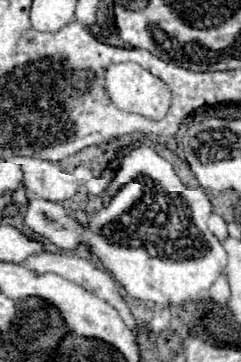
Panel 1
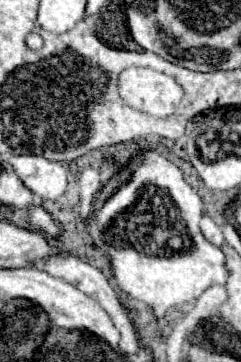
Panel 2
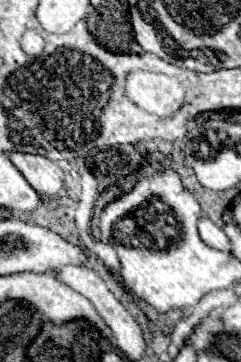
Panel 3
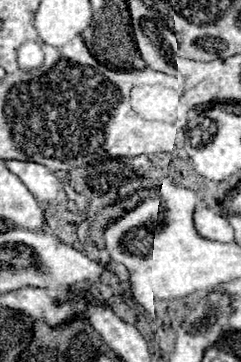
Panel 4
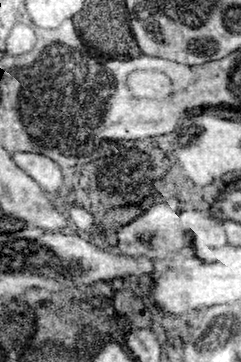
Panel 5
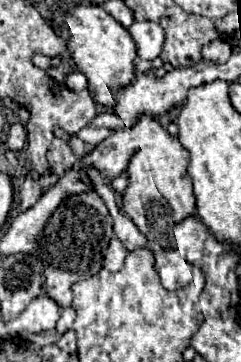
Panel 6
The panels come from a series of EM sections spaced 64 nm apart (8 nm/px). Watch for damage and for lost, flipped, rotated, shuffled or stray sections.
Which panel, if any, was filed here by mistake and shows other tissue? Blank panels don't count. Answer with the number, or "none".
6

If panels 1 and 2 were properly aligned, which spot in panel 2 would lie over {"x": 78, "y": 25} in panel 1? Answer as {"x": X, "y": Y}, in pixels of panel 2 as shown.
{"x": 86, "y": 25}

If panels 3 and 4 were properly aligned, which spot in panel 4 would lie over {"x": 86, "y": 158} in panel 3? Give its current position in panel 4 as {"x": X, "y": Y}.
{"x": 85, "y": 169}

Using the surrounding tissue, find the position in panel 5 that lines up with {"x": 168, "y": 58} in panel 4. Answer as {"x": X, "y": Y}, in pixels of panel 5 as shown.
{"x": 160, "y": 40}

